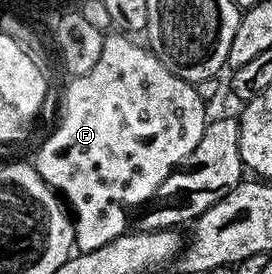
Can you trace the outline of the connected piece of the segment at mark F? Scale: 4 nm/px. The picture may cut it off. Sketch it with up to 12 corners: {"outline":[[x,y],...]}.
{"outline":[[104,34],[33,158],[75,247],[128,234],[209,122],[200,88]]}

